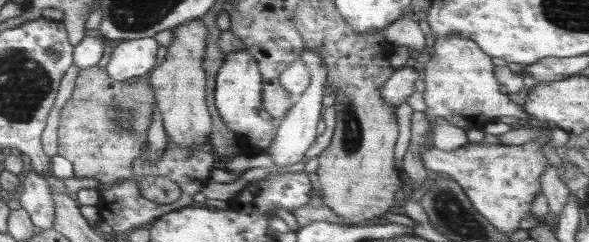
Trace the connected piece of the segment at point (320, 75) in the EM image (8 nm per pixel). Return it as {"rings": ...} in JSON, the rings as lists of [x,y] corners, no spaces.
{"rings":[[[306,48],[302,51],[301,61],[306,63],[311,74],[311,81],[308,88],[295,99],[291,109],[285,114],[285,118],[279,123],[276,140],[272,140],[268,152],[266,152],[274,161],[274,165],[279,167],[292,166],[305,160],[305,154],[308,149],[315,144],[317,139],[316,129],[318,122],[322,118],[324,105],[322,98],[328,93],[326,84],[326,67],[322,64],[320,56],[315,50]]]}

